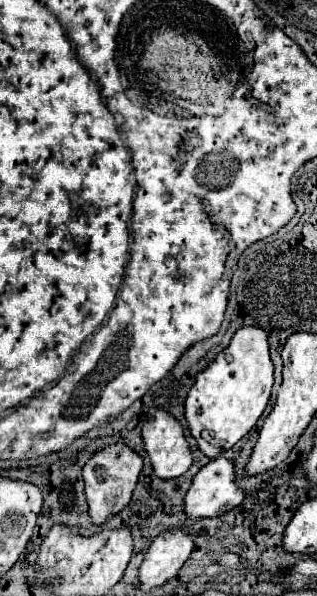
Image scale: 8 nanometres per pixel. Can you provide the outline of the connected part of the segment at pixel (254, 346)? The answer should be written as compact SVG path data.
M243 326L235 332L231 344L215 358L215 362L197 374L197 380L193 388L189 390L189 396L185 400L185 418L191 430L191 436L197 440L197 448L207 458L217 458L221 452L233 448L261 418L269 394L273 386L273 362L269 356L269 342L265 330L257 326Z

